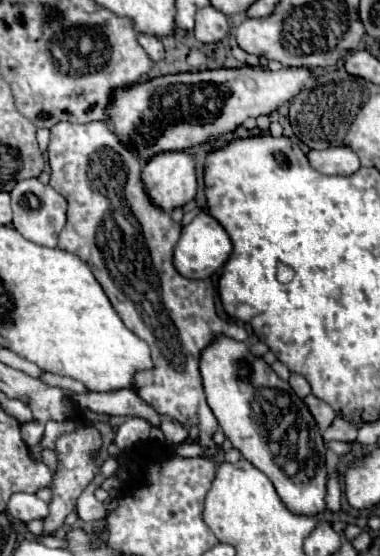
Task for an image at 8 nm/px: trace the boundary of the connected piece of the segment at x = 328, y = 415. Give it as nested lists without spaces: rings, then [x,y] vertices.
[[[309,394],[309,396],[305,398],[305,404],[309,406],[311,414],[315,416],[315,420],[317,420],[319,428],[321,428],[321,430],[327,430],[327,428],[329,428],[329,424],[335,420],[335,410],[333,410],[327,402],[323,402],[323,400],[315,398],[313,394]]]

